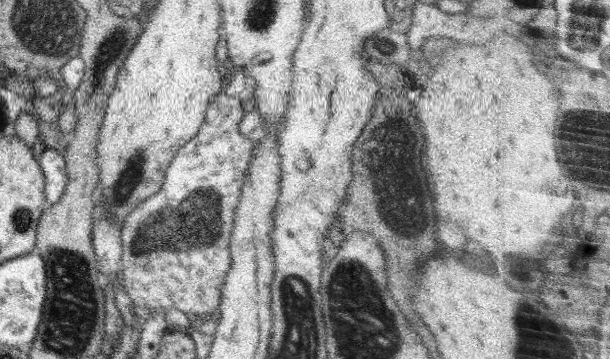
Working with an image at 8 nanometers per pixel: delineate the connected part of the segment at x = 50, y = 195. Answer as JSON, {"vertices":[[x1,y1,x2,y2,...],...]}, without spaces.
{"vertices":[[54,148,44,149,39,161,45,177,44,193,49,205,53,205,64,194,66,181,65,157,61,150]]}

